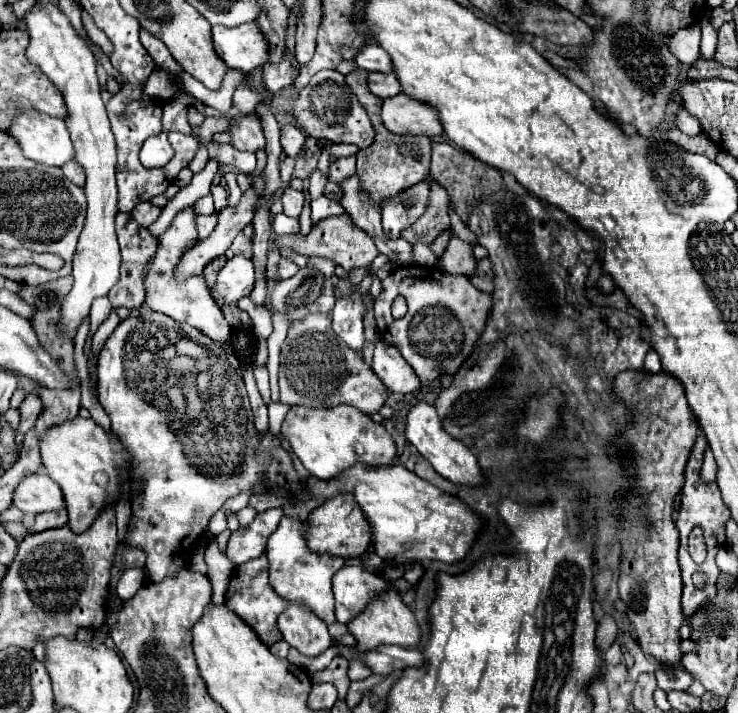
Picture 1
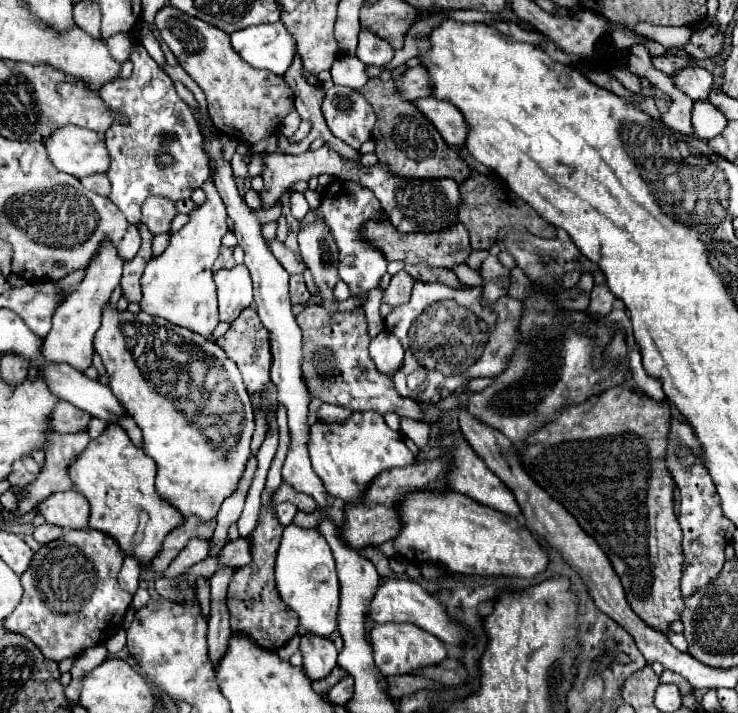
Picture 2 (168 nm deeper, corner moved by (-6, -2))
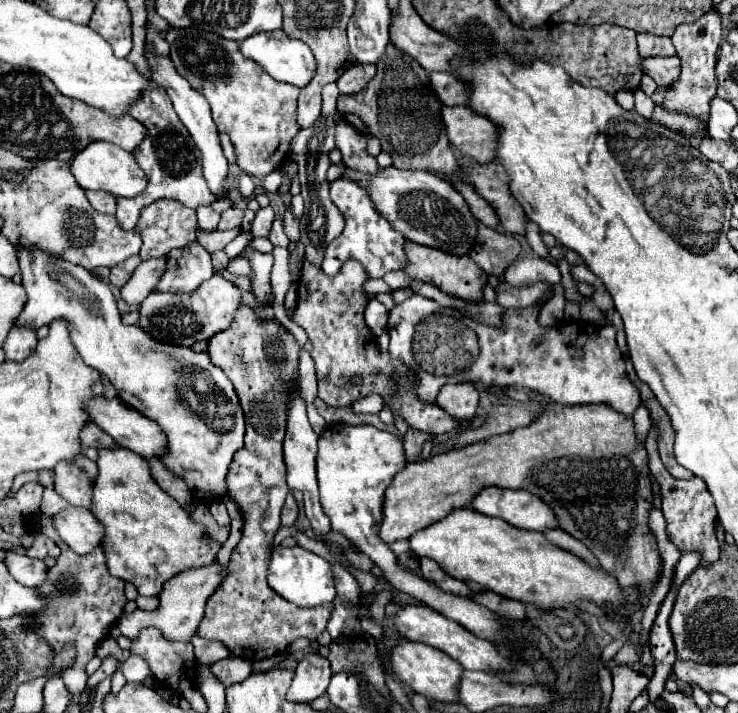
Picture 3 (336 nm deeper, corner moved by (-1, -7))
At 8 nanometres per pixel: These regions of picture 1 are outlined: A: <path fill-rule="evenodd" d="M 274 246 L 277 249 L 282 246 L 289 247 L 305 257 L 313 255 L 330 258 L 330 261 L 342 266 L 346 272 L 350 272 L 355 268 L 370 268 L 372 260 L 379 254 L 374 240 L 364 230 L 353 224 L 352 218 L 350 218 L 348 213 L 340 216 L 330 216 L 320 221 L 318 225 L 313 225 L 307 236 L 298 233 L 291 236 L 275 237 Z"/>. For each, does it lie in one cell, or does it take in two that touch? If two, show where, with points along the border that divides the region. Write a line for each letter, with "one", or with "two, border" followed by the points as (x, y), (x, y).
A: one

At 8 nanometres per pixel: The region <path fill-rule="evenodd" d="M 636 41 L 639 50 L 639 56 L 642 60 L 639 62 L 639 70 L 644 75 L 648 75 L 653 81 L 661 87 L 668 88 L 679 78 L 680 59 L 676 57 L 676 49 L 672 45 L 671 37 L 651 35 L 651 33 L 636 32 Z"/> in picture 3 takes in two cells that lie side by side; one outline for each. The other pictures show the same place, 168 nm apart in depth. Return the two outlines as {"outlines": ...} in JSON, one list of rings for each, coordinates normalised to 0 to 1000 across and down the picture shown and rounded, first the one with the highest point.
{"outlines":[[[[862,45],[862,58],[866,79],[870,81],[916,79],[916,69],[911,63],[909,52]]],[[[916,79],[870,81],[866,98],[882,108],[892,121],[905,123],[920,109],[921,83]]]]}

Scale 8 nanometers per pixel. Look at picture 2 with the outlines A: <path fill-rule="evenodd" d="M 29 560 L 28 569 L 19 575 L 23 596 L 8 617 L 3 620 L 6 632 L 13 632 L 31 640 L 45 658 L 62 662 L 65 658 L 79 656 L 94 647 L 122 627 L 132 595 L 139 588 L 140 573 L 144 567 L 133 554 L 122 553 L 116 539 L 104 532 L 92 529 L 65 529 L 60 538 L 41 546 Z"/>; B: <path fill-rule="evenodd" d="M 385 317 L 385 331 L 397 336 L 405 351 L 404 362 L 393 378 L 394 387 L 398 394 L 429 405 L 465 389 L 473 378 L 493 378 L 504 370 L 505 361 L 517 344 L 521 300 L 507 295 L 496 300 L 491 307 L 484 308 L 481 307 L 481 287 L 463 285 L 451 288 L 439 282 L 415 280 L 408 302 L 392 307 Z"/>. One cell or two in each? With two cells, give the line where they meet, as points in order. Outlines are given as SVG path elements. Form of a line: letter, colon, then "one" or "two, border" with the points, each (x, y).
A: two, border (125, 554), (116, 577), (118, 584), (131, 595)
B: one

